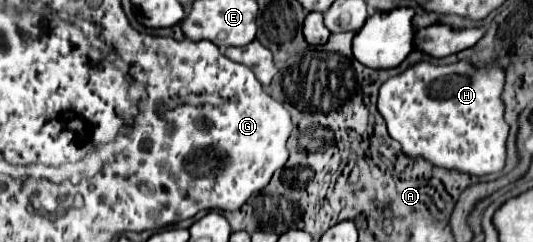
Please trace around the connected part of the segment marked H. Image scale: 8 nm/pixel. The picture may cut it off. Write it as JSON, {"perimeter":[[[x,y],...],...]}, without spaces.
{"perimeter":[[[421,61],[381,85],[377,110],[387,121],[389,135],[401,143],[403,153],[411,157],[425,157],[433,165],[445,169],[457,169],[469,175],[489,175],[501,171],[505,165],[505,139],[509,135],[509,127],[503,119],[503,83],[505,73],[501,67],[475,69],[469,61],[451,65],[431,65]]]}

